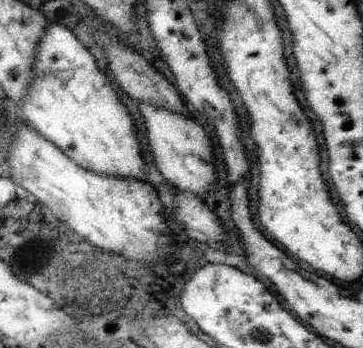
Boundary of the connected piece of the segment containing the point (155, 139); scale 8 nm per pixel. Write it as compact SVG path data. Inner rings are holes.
M138 100L136 109L144 125L148 157L152 159L154 167L166 182L173 188L194 194L211 189L212 181L217 181L216 170L214 170L211 141L202 126L193 118L186 118L182 114L166 110L160 104Z

